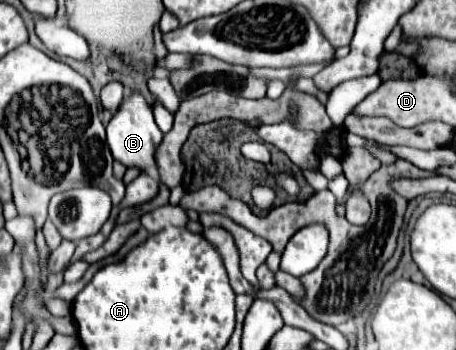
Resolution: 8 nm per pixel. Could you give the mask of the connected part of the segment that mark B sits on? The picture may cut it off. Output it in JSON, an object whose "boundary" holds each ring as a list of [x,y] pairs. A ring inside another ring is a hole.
{"boundary":[[[139,93],[129,95],[121,103],[121,107],[113,113],[113,119],[107,125],[107,145],[113,153],[113,159],[123,163],[125,167],[139,167],[143,173],[155,167],[155,149],[161,143],[161,139],[163,139],[163,133],[159,131],[153,119],[153,109]]]}

